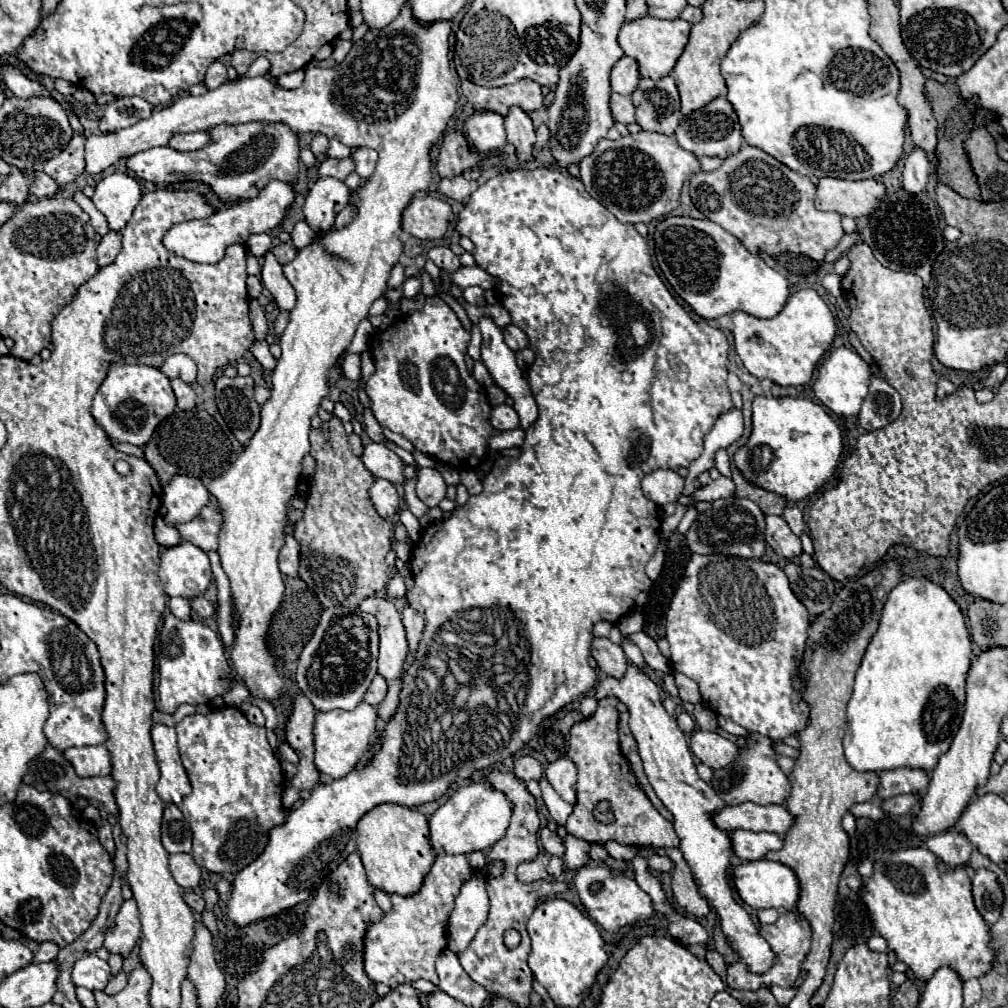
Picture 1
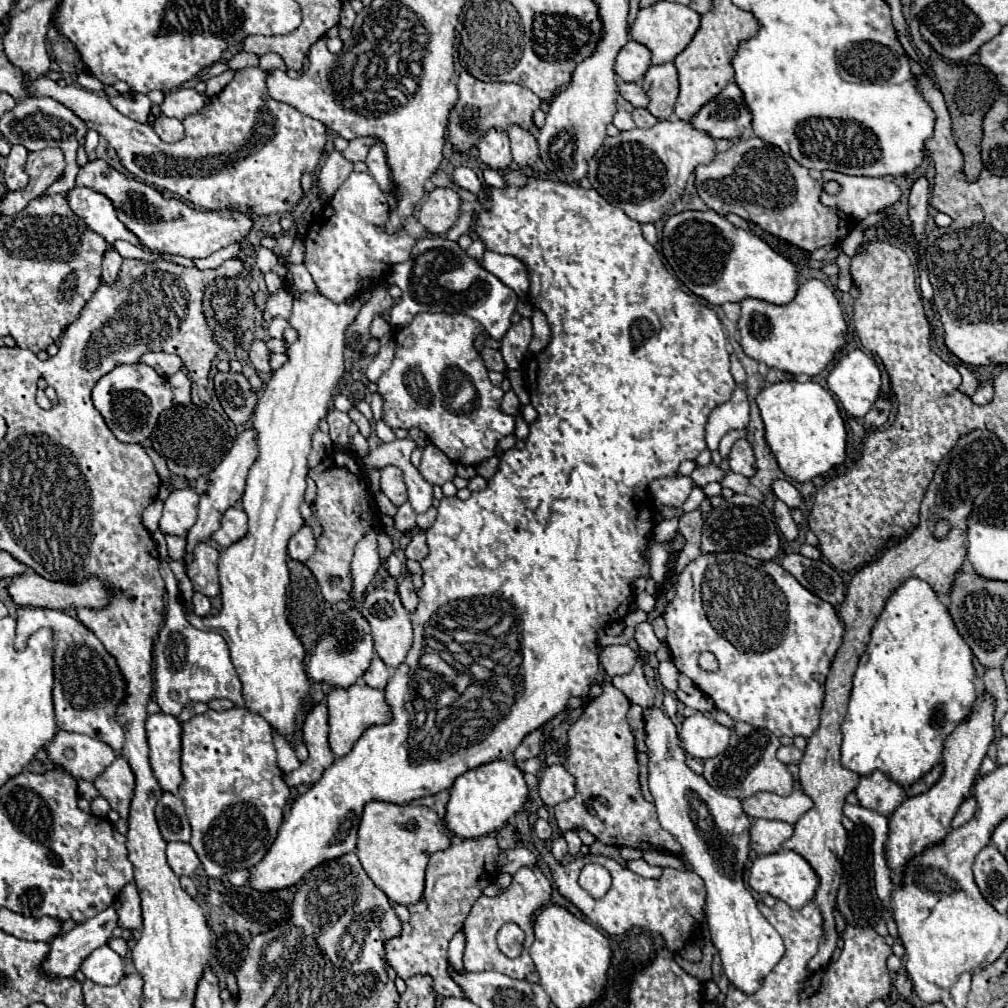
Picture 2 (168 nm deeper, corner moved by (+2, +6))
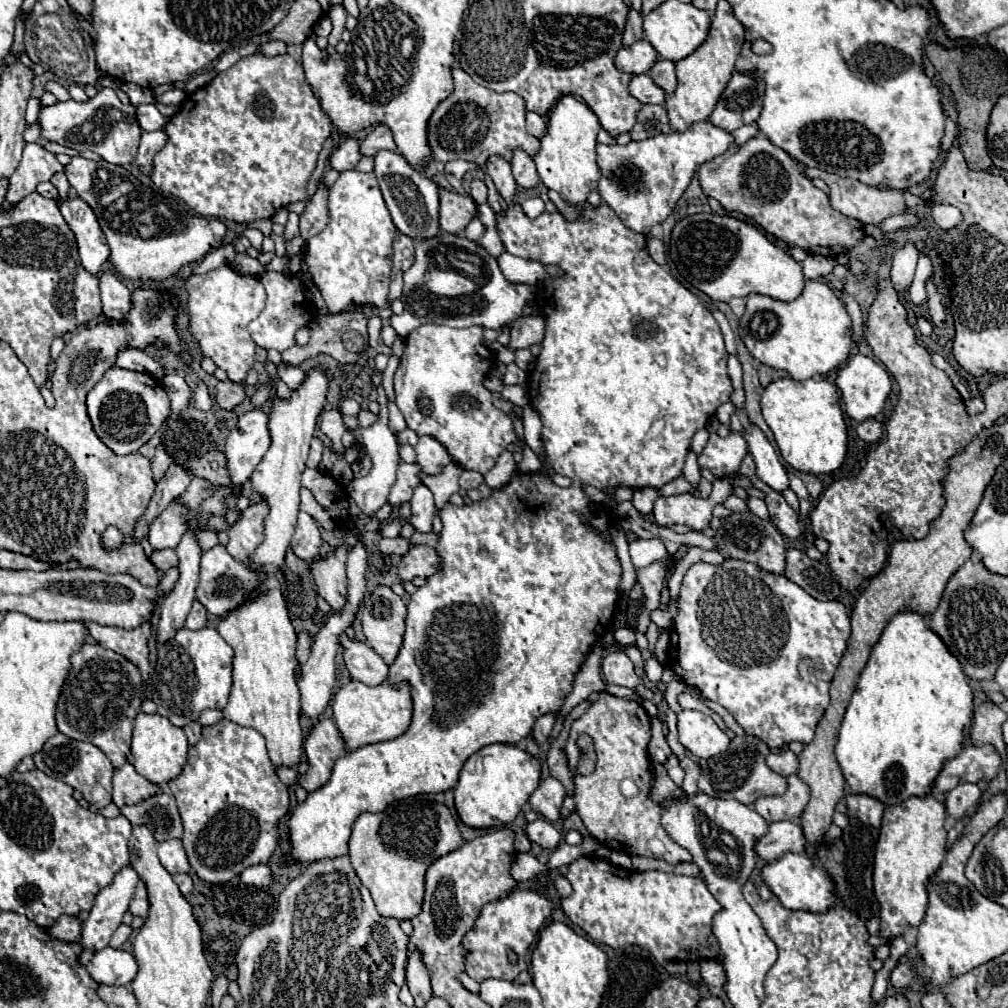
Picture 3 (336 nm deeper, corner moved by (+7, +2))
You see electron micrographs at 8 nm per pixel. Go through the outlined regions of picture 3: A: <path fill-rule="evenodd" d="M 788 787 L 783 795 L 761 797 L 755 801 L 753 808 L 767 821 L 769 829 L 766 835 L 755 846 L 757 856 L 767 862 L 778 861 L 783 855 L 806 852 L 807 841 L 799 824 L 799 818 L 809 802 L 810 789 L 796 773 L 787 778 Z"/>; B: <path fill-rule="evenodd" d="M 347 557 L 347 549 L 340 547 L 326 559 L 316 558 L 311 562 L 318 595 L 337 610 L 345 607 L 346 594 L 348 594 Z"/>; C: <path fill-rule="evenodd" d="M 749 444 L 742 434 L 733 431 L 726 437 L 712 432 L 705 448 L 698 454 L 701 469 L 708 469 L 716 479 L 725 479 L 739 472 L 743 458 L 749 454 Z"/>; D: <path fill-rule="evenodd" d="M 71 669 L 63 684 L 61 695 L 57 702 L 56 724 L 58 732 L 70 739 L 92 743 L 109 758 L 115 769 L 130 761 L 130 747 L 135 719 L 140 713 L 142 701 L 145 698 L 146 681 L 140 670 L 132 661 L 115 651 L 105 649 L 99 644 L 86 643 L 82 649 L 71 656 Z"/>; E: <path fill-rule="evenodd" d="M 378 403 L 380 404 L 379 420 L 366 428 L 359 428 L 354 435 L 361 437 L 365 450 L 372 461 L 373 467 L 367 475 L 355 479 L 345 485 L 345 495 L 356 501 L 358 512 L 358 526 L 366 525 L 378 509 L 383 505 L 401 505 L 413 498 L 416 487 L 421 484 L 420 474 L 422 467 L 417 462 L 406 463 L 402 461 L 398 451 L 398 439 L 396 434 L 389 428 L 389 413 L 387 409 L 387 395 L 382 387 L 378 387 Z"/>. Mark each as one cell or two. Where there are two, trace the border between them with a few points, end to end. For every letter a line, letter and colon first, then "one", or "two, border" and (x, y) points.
A: two, border (798, 821), (778, 820), (769, 824)
B: one
C: one
D: one
E: two, border (402, 461), (397, 467), (395, 479), (386, 496), (388, 503)

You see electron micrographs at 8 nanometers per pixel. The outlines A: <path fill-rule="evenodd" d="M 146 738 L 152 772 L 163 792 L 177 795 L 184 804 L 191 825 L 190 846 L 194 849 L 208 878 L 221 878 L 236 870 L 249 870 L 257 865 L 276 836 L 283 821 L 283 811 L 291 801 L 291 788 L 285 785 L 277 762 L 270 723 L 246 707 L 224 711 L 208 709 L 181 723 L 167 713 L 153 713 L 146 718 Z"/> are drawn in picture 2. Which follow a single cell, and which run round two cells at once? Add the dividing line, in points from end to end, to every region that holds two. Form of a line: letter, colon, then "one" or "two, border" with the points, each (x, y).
A: two, border (181, 723), (180, 770), (183, 780), (178, 787), (177, 794)

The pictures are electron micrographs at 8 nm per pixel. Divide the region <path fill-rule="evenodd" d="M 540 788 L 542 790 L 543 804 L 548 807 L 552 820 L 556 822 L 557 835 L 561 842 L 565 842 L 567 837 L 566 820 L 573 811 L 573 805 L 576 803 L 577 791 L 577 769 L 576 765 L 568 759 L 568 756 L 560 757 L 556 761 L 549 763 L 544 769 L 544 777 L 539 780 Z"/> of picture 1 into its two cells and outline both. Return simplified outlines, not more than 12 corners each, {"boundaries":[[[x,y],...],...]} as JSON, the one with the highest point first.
{"boundaries":[[[568,756],[544,769],[561,799],[576,803],[577,769]],[[545,777],[539,780],[543,804],[556,822],[561,842],[567,837],[566,820],[573,806]]]}

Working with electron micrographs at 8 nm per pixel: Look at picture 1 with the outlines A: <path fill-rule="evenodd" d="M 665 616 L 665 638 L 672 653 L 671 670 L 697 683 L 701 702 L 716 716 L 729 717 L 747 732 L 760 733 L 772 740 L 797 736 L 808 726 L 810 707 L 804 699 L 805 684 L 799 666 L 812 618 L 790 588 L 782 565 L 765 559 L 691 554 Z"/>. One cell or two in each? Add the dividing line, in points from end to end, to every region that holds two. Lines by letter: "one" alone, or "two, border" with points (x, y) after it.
A: one

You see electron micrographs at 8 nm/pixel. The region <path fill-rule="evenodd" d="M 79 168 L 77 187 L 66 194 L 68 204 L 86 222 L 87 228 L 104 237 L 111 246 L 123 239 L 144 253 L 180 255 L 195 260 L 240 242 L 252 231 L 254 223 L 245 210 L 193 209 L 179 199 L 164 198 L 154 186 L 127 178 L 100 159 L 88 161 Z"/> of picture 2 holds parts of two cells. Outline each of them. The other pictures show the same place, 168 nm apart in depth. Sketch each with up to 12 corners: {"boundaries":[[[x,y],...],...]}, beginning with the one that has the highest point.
{"boundaries":[[[100,159],[76,185],[109,197],[148,249],[195,260],[240,242],[245,210],[193,209]],[[87,187],[66,194],[72,211],[87,228],[109,245],[129,241],[144,251],[162,255],[142,244],[119,221],[109,197]]]}

